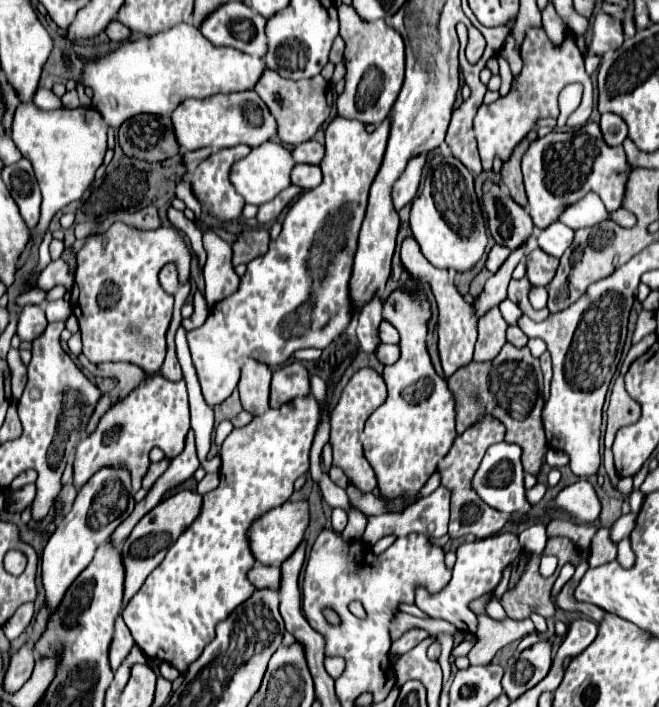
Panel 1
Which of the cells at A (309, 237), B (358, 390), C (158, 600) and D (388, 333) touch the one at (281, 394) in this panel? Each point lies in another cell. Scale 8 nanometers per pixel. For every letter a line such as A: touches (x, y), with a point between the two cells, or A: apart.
A: touches (282, 365)
B: apart
C: touches (290, 400)
D: apart

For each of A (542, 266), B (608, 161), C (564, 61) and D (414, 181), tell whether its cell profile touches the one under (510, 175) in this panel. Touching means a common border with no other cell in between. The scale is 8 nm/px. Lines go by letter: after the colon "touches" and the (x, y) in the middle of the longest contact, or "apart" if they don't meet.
A: apart
B: touches (522, 173)
C: touches (518, 144)
D: apart

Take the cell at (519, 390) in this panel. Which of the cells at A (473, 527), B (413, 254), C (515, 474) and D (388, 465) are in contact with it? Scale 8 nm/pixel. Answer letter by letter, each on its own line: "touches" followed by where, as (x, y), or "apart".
A: touches (492, 416)
B: touches (459, 368)
C: touches (521, 452)
D: touches (454, 404)

